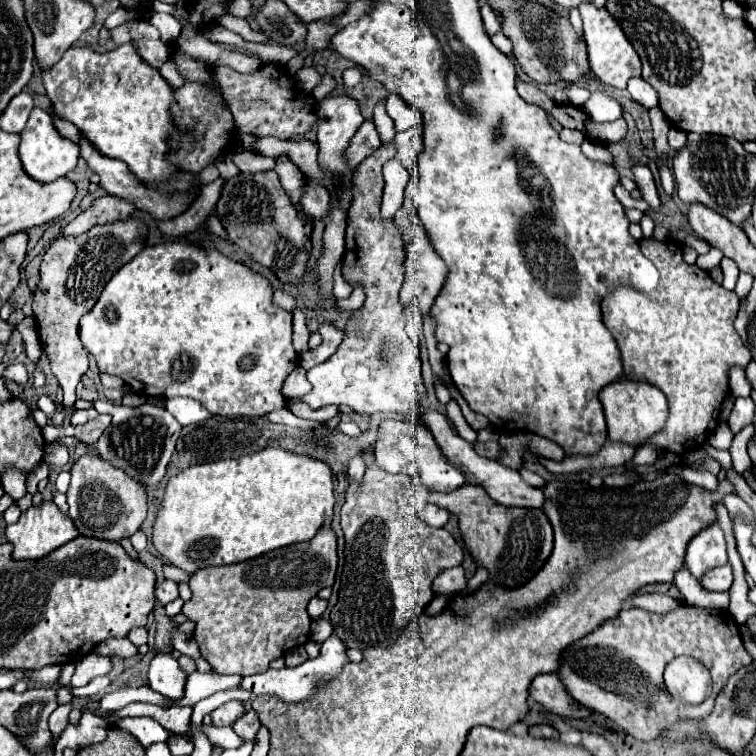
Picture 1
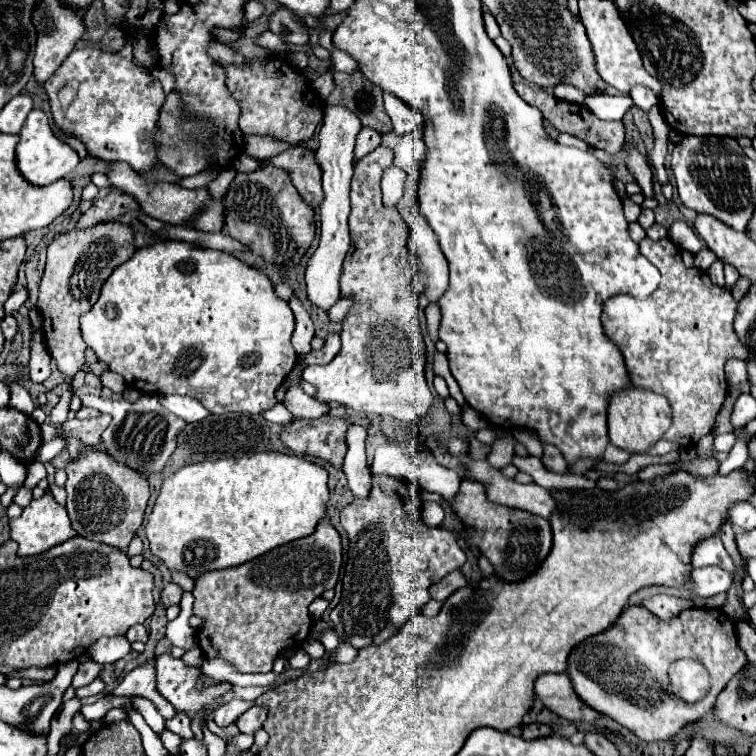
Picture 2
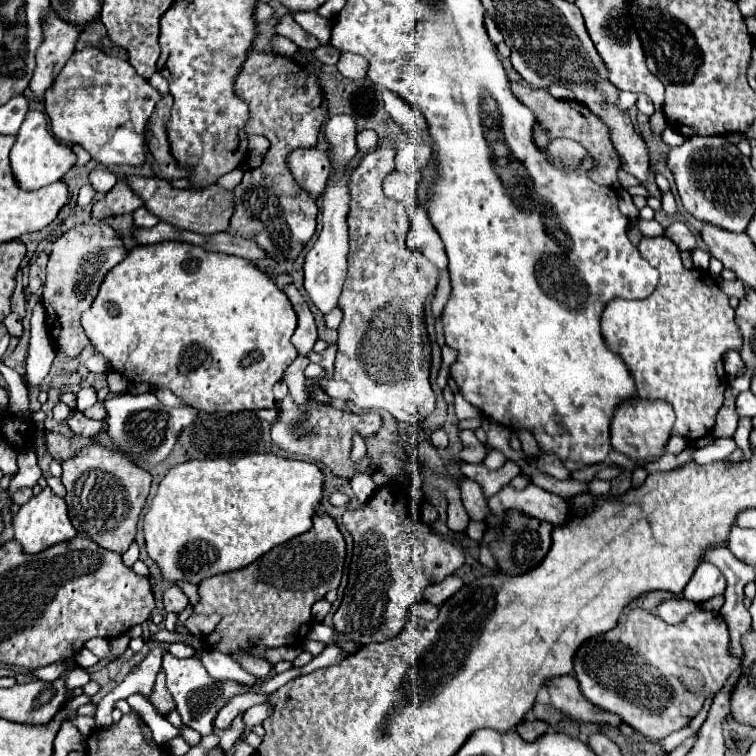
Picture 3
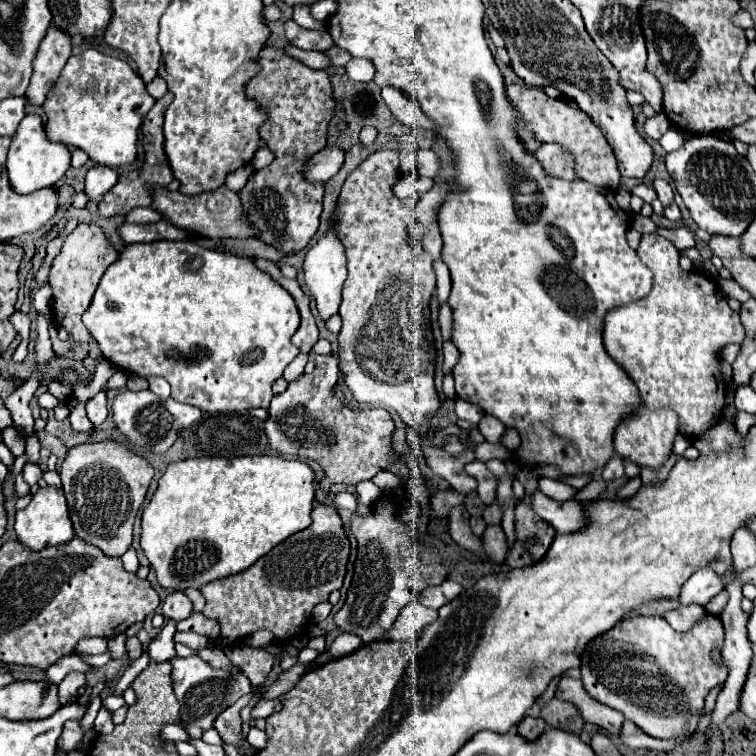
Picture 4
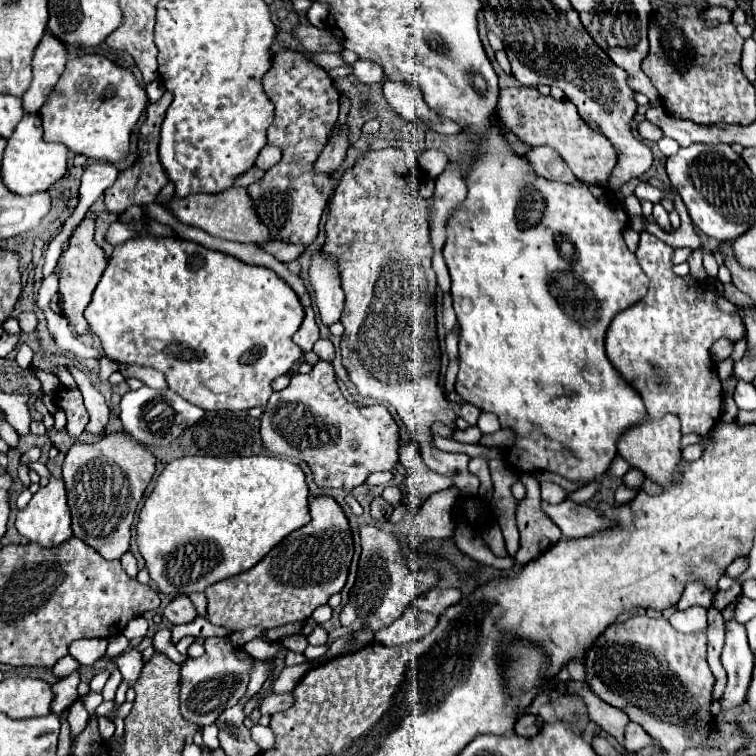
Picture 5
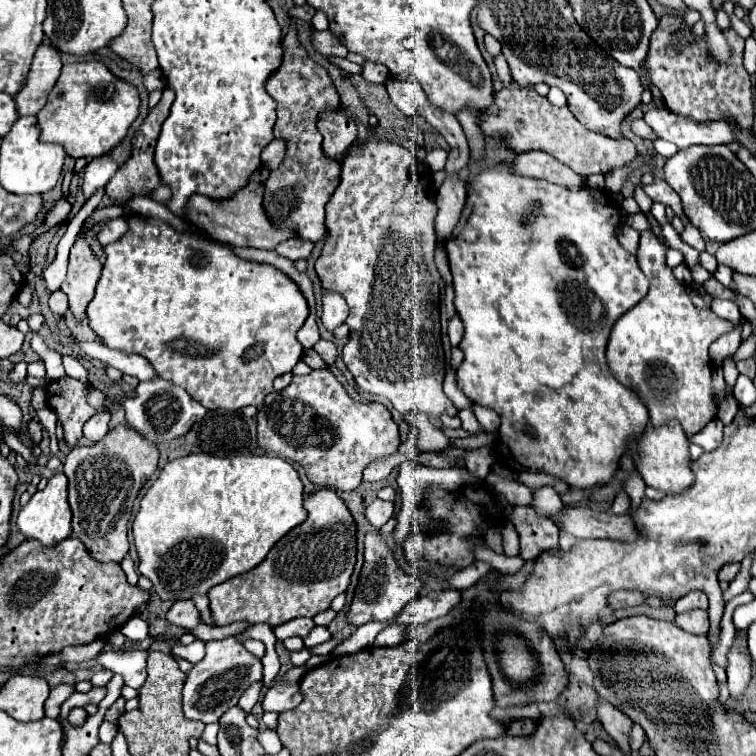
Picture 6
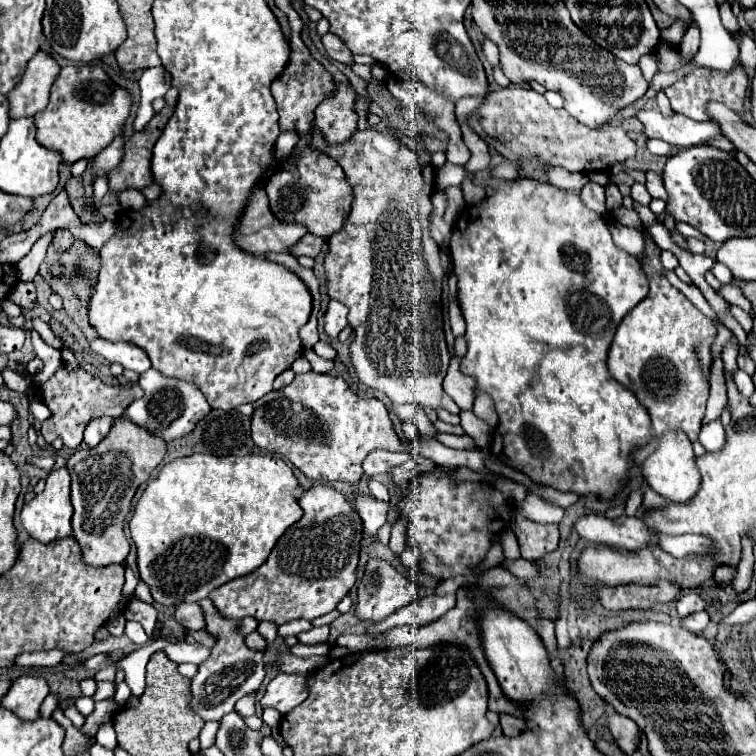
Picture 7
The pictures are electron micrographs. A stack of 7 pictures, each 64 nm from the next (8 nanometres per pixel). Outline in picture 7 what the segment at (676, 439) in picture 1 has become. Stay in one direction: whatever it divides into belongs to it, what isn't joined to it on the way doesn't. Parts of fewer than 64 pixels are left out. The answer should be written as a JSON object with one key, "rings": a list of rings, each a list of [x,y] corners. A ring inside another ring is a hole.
{"rings":[[[644,234],[644,244],[642,268],[650,280],[650,292],[622,318],[608,350],[608,370],[622,386],[634,392],[648,410],[656,436],[664,430],[684,430],[686,436],[696,442],[708,400],[708,382],[700,368],[698,348],[700,342],[714,338],[718,328],[714,320],[704,316],[668,282],[668,270],[660,264],[662,250],[650,234]]]}

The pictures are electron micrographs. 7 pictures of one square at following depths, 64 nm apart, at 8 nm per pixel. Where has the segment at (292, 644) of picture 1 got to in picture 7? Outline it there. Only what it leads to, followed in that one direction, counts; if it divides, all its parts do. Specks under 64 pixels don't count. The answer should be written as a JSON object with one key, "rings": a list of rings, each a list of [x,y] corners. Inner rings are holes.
{"rings":[[[314,486],[298,500],[304,516],[284,532],[268,560],[244,578],[234,578],[210,592],[210,600],[220,616],[228,620],[252,616],[258,622],[268,620],[278,626],[294,618],[314,620],[334,610],[342,596],[354,586],[362,538],[358,512],[352,510],[350,502],[332,486]]]}

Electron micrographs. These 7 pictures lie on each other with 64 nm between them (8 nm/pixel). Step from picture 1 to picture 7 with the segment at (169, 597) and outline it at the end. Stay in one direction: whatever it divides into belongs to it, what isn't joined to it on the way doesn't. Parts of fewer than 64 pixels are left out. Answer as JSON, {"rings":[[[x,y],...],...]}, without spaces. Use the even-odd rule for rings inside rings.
{"rings":[[[188,602],[178,604],[176,612],[174,612],[174,620],[178,624],[182,624],[186,630],[204,630],[206,628],[204,614],[198,604],[188,604]]]}

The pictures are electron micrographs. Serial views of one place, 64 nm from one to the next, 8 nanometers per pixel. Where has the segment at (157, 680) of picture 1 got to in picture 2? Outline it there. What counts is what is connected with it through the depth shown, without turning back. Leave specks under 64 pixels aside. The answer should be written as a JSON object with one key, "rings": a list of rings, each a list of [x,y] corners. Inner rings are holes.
{"rings":[[[172,654],[156,656],[156,690],[166,700],[170,700],[176,710],[188,712],[190,718],[206,704],[212,704],[216,696],[230,690],[230,684],[226,682],[210,688],[210,692],[196,692],[194,682],[200,674],[200,668],[190,668],[182,660],[176,660]]]}

